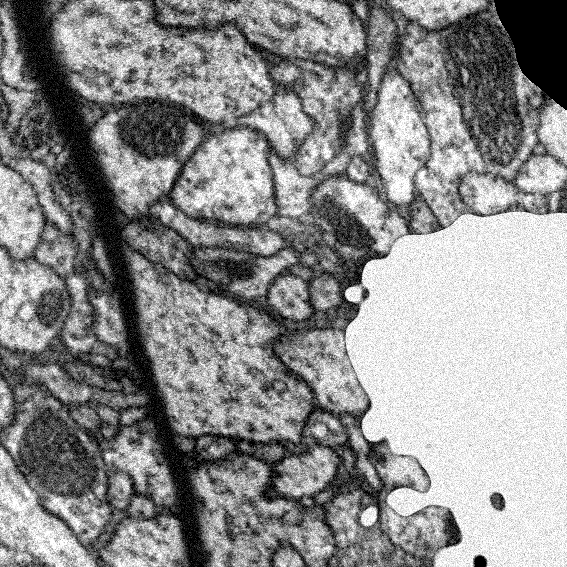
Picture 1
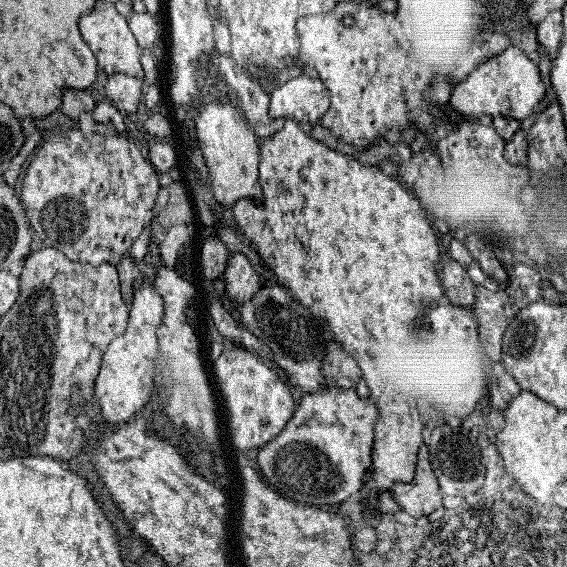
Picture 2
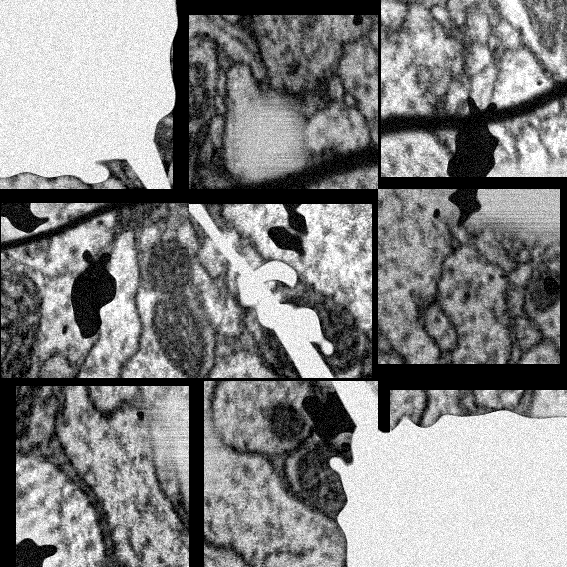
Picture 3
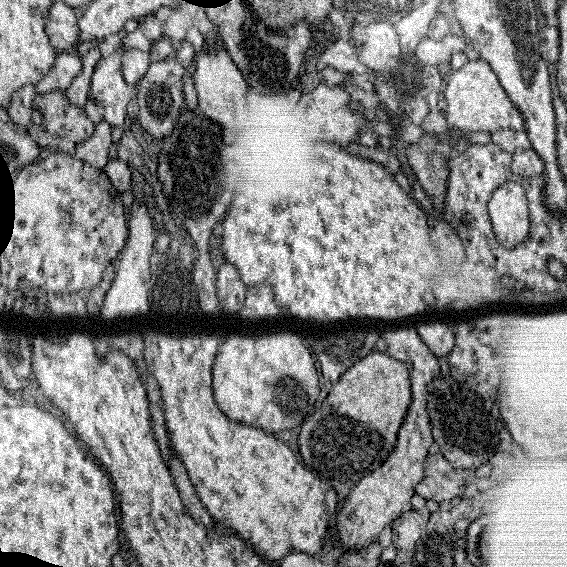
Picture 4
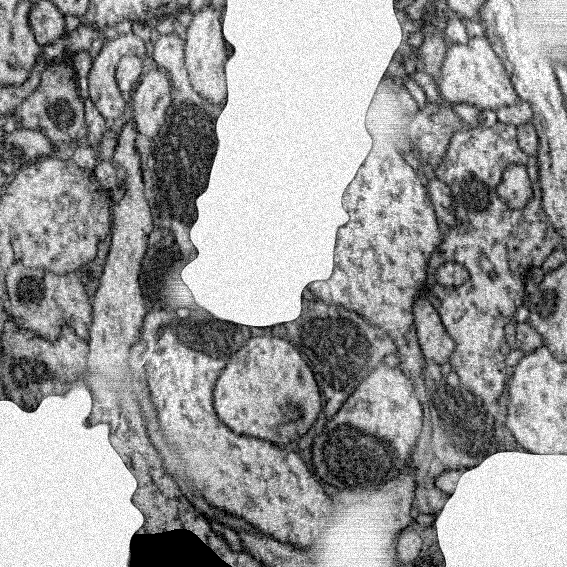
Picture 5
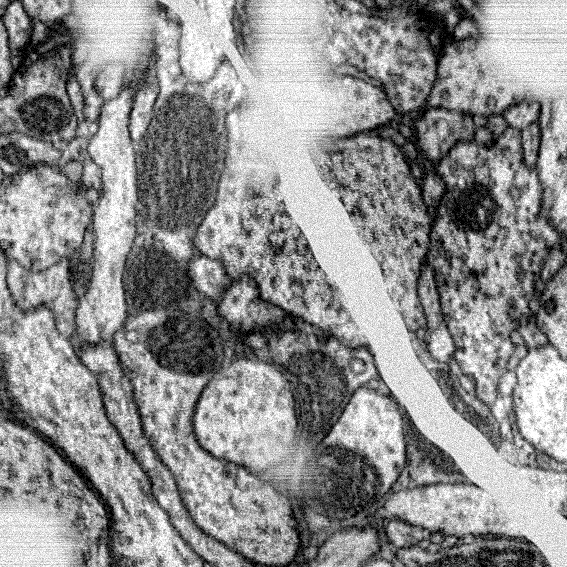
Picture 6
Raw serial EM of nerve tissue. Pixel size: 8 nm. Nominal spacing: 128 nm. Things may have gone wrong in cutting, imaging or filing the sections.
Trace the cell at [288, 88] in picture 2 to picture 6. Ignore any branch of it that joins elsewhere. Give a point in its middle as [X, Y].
[348, 106]

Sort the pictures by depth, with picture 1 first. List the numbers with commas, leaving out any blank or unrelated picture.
1, 2, 3, 4, 5, 6

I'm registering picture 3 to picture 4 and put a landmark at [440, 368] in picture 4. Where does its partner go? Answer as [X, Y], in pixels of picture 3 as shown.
[445, 355]

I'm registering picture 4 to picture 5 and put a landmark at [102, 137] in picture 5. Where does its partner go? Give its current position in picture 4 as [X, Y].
[106, 140]

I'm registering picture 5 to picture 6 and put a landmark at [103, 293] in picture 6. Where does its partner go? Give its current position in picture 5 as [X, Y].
[115, 292]

